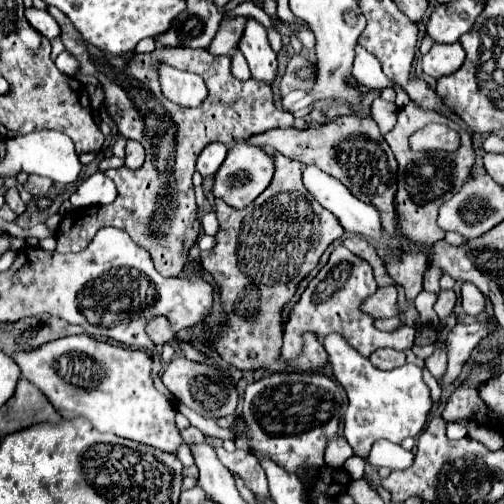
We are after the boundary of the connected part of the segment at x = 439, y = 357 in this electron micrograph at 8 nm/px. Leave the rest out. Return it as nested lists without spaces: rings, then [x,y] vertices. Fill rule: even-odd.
[[[437,342],[437,350],[425,360],[425,366],[435,376],[435,380],[441,384],[441,378],[447,374],[447,352],[443,352],[439,346],[441,342]]]

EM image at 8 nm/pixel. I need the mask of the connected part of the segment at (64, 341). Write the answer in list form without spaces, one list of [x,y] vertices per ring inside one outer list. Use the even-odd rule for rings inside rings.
[[[81,334],[81,336],[59,338],[57,342],[49,342],[33,352],[19,352],[13,358],[19,364],[23,376],[31,380],[49,398],[49,402],[55,406],[57,412],[61,410],[61,416],[65,420],[83,416],[99,432],[111,432],[115,436],[129,438],[139,444],[147,444],[169,454],[175,454],[177,448],[185,444],[179,428],[175,426],[177,410],[173,408],[169,398],[165,398],[153,386],[153,378],[151,378],[153,358],[147,352],[113,346],[113,344],[95,340],[87,334]],[[71,352],[85,352],[103,368],[105,376],[97,388],[75,388],[73,384],[65,382],[59,376],[57,362],[61,356]]]

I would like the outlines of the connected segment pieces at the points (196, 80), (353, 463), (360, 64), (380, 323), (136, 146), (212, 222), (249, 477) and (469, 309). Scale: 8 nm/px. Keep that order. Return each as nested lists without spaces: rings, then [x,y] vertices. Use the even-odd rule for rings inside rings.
[[[171,66],[159,68],[161,90],[163,94],[181,106],[199,106],[207,96],[207,88],[203,78],[193,72],[181,72]]]
[[[351,456],[351,458],[345,462],[345,468],[347,468],[349,474],[353,476],[353,480],[363,478],[363,474],[365,474],[365,460],[359,458],[359,456]]]
[[[359,46],[357,56],[355,56],[355,66],[353,66],[353,76],[361,86],[397,86],[393,80],[389,80],[383,70],[379,60],[369,54],[365,48]]]
[[[399,317],[377,319],[374,321],[374,324],[377,329],[385,332],[393,332],[401,327],[401,321]],[[386,320],[388,321],[386,322]]]
[[[129,140],[125,150],[127,150],[125,166],[127,166],[127,168],[131,168],[131,170],[141,168],[141,166],[143,166],[143,162],[145,162],[145,150],[143,150],[143,146],[141,146],[139,142],[135,142],[135,140]]]
[[[215,212],[206,214],[201,220],[201,225],[205,234],[215,236],[219,230],[219,223]]]
[[[221,446],[215,448],[217,450],[217,458],[235,474],[239,474],[247,488],[257,494],[257,496],[267,496],[267,480],[263,474],[263,468],[259,466],[259,460],[253,452],[249,450],[235,450],[235,452],[225,452]]]
[[[465,282],[461,288],[461,302],[463,302],[463,310],[469,316],[477,316],[483,312],[483,304],[485,304],[485,296],[477,290],[477,286]]]

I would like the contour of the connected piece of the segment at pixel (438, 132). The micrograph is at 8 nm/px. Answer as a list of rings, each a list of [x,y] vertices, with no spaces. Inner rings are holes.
[[[431,124],[411,136],[413,150],[457,150],[459,136],[443,124]]]

